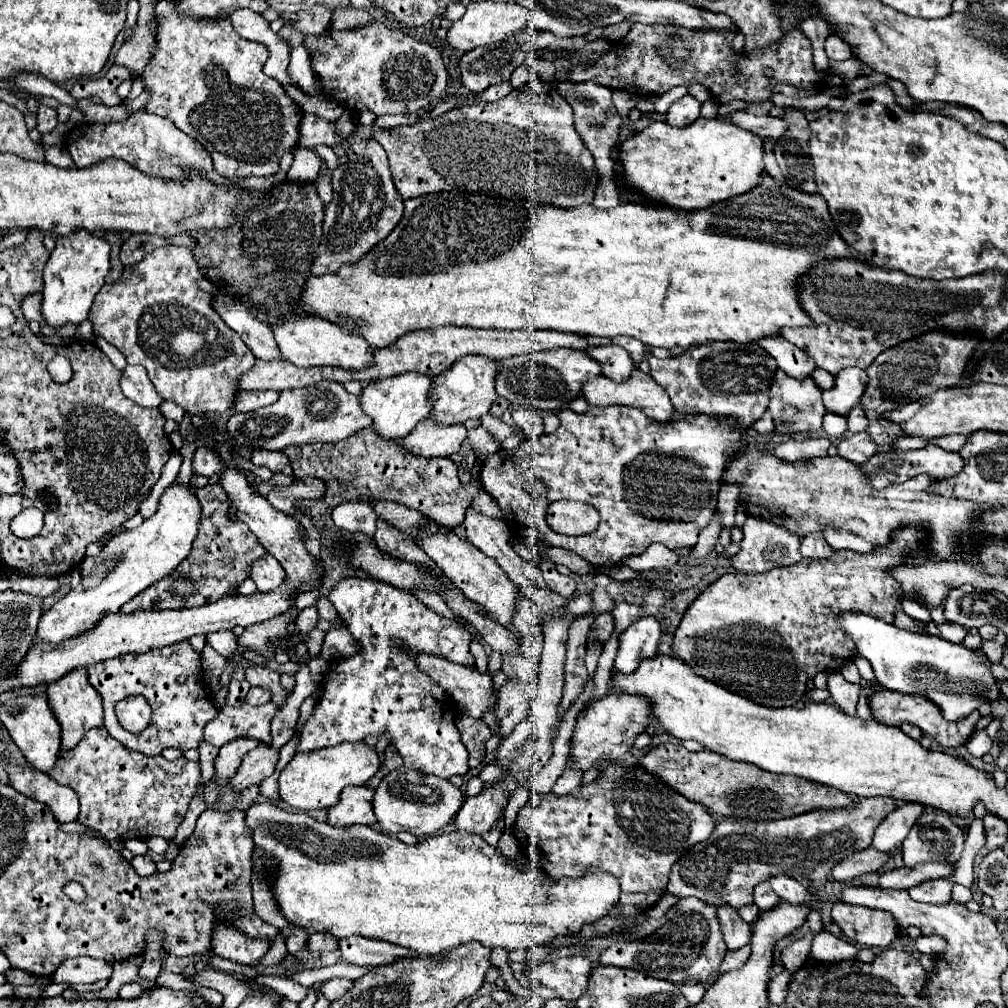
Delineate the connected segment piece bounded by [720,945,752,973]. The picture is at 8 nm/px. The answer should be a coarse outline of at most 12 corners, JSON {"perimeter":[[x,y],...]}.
{"perimeter":[[750,945],[728,951],[720,973],[740,969],[748,961]]}

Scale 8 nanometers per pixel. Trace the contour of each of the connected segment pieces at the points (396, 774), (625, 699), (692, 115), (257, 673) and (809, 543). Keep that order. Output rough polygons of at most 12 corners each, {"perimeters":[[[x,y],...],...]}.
{"perimeters":[[[408,767],[374,791],[386,833],[428,837],[464,803],[460,787]],[[608,693],[576,719],[580,771],[618,761],[648,729],[648,699]],[[692,95],[672,103],[666,121],[686,127],[700,117],[700,103]],[[242,655],[228,661],[244,669],[250,685],[272,691],[276,705],[282,707],[288,693],[280,687],[278,673],[252,663]],[[822,533],[806,535],[802,545],[804,557],[822,559],[834,549],[826,543]]]}

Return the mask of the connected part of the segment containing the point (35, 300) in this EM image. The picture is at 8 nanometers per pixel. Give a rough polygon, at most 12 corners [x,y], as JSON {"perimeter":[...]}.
{"perimeter":[[32,293],[22,299],[20,309],[28,321],[40,319],[42,293]]}

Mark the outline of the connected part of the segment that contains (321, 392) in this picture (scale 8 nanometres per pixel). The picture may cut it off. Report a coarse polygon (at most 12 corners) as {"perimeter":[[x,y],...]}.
{"perimeter":[[336,381],[232,415],[238,447],[334,443],[370,425]]}

